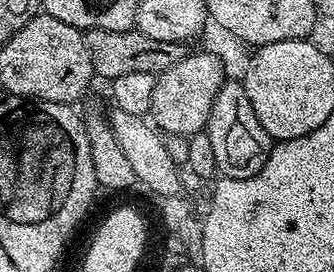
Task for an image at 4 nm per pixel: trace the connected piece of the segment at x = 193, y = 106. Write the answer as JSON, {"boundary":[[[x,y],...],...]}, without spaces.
{"boundary":[[[184,53],[183,58],[177,60],[177,64],[173,64],[173,68],[156,77],[150,121],[167,136],[190,136],[206,131],[213,100],[217,100],[217,92],[224,81],[223,62],[217,55]]]}

